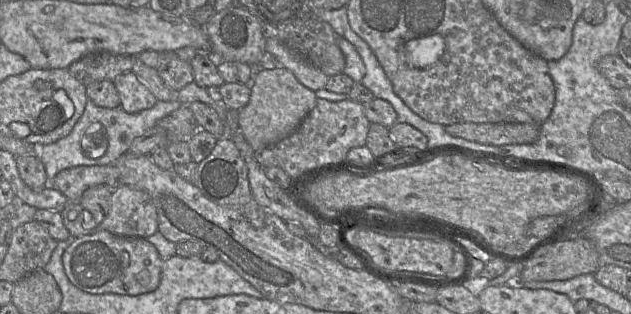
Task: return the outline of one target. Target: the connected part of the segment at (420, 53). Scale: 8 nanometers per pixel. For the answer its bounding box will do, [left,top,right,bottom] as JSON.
[406,34,445,68]

